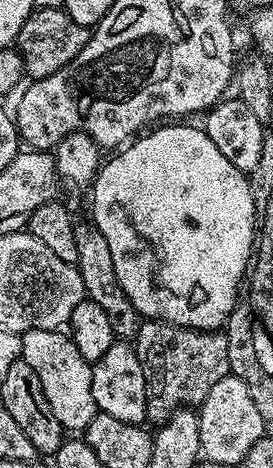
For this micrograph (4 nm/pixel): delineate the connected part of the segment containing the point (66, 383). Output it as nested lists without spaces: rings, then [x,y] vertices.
[[[32,328],[24,332],[22,338],[21,358],[36,374],[40,376],[40,385],[44,385],[44,397],[48,397],[48,405],[52,405],[52,413],[56,413],[56,421],[67,432],[82,433],[86,426],[99,414],[96,401],[92,397],[92,365],[80,357],[80,349],[70,340],[69,334],[61,330]]]

